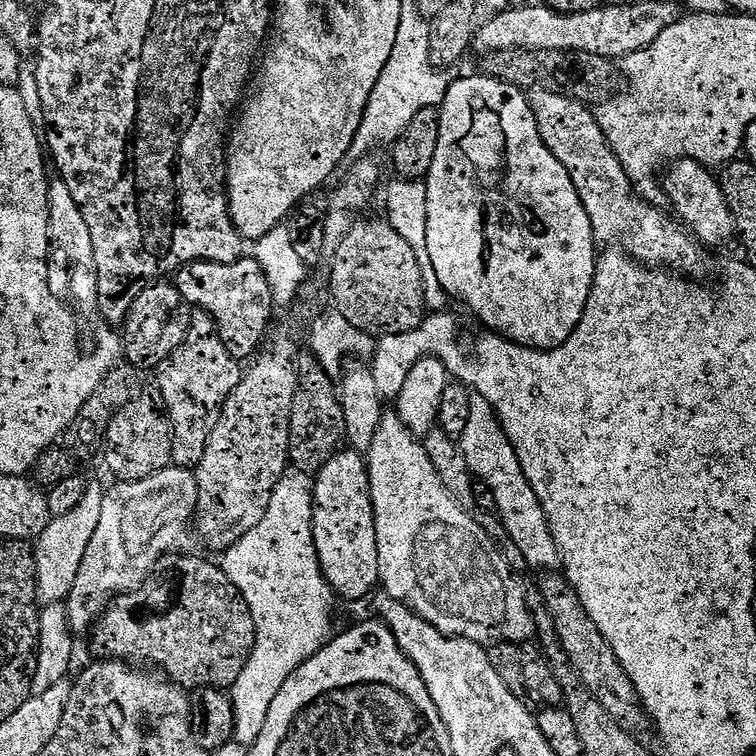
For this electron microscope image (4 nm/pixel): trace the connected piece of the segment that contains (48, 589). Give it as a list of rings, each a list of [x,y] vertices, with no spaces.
[[[89,481],[79,504],[66,515],[53,517],[34,544],[36,599],[41,605],[63,603],[74,586],[78,569],[102,518],[105,485]]]

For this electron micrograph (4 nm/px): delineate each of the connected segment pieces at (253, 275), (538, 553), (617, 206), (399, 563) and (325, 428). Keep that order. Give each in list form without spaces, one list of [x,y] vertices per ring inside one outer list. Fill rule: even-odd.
[[[241,258],[229,264],[190,262],[175,272],[174,285],[188,306],[210,314],[226,350],[235,360],[247,361],[261,351],[270,332],[268,323],[272,320],[274,303],[270,282],[256,259]]]
[[[472,392],[470,398],[470,418],[466,422],[466,430],[462,430],[462,434],[458,437],[460,444],[460,452],[464,455],[464,464],[469,473],[479,483],[484,483],[488,487],[488,492],[492,495],[492,500],[496,503],[494,512],[500,517],[502,526],[506,528],[506,533],[514,540],[518,549],[522,550],[527,567],[548,568],[544,570],[556,570],[561,567],[560,551],[554,542],[554,538],[550,534],[550,526],[546,514],[542,510],[542,502],[538,502],[538,494],[534,494],[534,486],[530,486],[530,482],[526,482],[526,474],[522,474],[522,462],[518,462],[518,454],[514,454],[514,446],[510,446],[510,438],[506,438],[504,428],[500,425],[500,418],[494,409],[490,406],[490,402],[486,402],[486,398],[482,398],[482,394]]]
[[[531,89],[527,98],[528,105],[534,110],[534,122],[538,122],[542,142],[546,142],[550,154],[566,166],[566,174],[570,174],[570,182],[574,182],[574,190],[578,190],[582,206],[586,206],[596,241],[601,245],[608,244],[604,246],[619,246],[633,260],[649,268],[692,274],[688,272],[700,264],[700,241],[679,219],[668,217],[654,205],[639,200],[644,198],[638,195],[622,162],[608,145],[596,121],[595,111],[577,100],[562,98],[562,94],[550,94],[550,90]]]
[[[385,411],[378,434],[374,436],[374,442],[368,448],[366,459],[368,462],[368,477],[370,478],[370,498],[374,506],[374,530],[378,538],[378,570],[380,571],[380,584],[385,588],[387,597],[402,602],[408,608],[413,608],[418,615],[430,626],[434,626],[442,634],[458,636],[461,640],[469,640],[481,646],[494,644],[527,644],[536,635],[535,622],[530,610],[523,601],[523,587],[516,581],[517,577],[508,568],[503,557],[500,556],[497,545],[486,536],[486,533],[469,514],[454,500],[443,485],[441,470],[436,469],[432,456],[423,448],[421,441],[404,425],[402,418],[395,411]]]
[[[301,359],[298,364],[296,393],[292,403],[290,418],[290,446],[288,455],[291,463],[296,464],[301,473],[315,474],[320,467],[345,443],[344,427],[346,418],[342,414],[340,393],[337,385],[332,384],[329,373],[324,365],[315,359]],[[341,443],[341,444],[340,444]]]

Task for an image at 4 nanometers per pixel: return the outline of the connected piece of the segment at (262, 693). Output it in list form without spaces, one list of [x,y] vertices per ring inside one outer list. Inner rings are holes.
[[[286,474],[278,482],[274,494],[270,498],[270,506],[266,506],[266,515],[262,518],[262,522],[258,522],[258,526],[254,526],[254,530],[247,532],[233,548],[228,549],[222,556],[224,573],[230,578],[230,582],[234,582],[234,586],[238,586],[242,598],[246,598],[246,606],[250,606],[250,614],[254,618],[254,630],[256,631],[254,650],[250,654],[246,666],[242,666],[242,674],[238,674],[238,682],[234,682],[230,689],[232,705],[234,706],[234,734],[232,739],[235,743],[247,749],[251,748],[254,742],[258,742],[258,734],[262,734],[262,726],[266,726],[266,714],[270,714],[270,702],[274,702],[274,698],[278,698],[278,690],[282,690],[282,686],[286,686],[286,678],[290,678],[290,674],[294,674],[294,670],[298,670],[298,666],[305,664],[311,656],[318,654],[334,635],[334,629],[332,629],[334,593],[328,587],[326,578],[322,574],[314,546],[314,530],[312,529],[312,489],[314,484],[307,475],[292,475]]]

